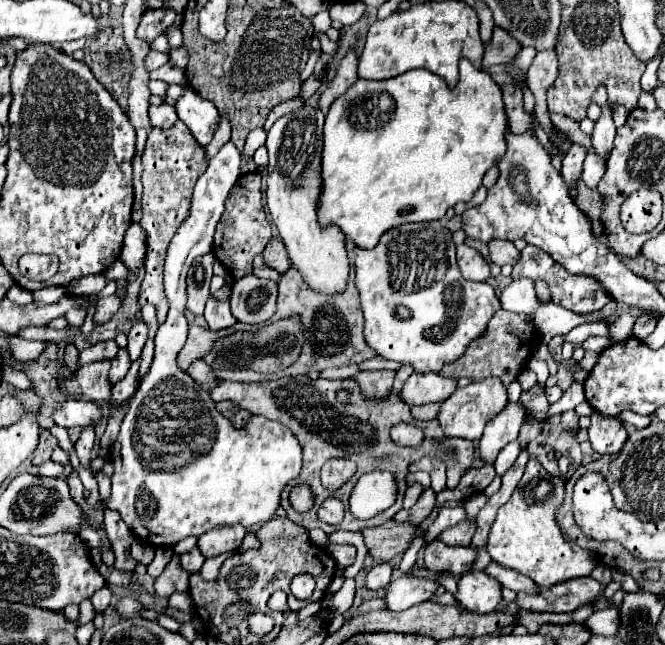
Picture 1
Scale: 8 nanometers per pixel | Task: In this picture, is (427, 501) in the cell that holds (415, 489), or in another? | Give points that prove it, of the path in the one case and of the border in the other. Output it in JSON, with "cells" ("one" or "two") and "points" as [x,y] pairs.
{"cells":"two","points":[[404,509],[412,508],[423,490]]}

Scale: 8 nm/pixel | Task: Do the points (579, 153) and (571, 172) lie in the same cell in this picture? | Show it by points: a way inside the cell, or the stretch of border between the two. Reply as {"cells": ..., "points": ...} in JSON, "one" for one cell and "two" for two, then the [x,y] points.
{"cells":"one","points":[[578,163]]}

